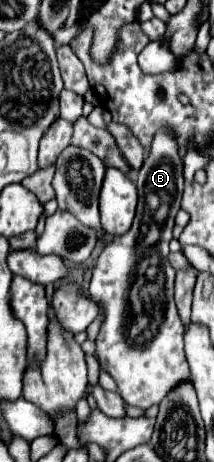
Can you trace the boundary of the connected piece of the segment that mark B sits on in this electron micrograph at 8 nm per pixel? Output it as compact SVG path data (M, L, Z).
M167 126L159 128L153 136L151 148L137 174L137 192L139 204L133 226L123 236L117 236L103 248L91 276L89 298L105 308L105 320L97 336L97 360L101 362L103 370L107 370L117 382L123 400L129 406L139 406L147 410L149 406L159 404L171 390L191 378L189 364L183 352L183 322L173 302L175 270L167 258L171 230L175 224L175 216L181 208L179 204L183 194L183 158L179 156L177 138Z

